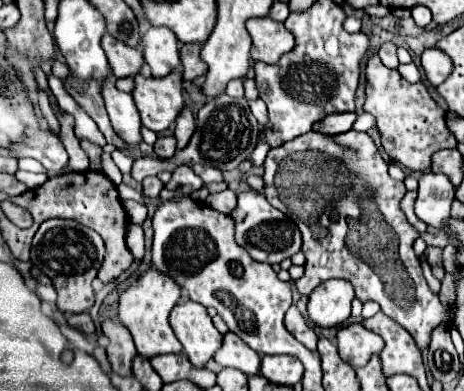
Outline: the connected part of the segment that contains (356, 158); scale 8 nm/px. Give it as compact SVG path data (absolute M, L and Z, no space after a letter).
M353 129L339 135L309 131L279 147L269 149L263 167L263 193L267 201L279 211L287 213L287 217L295 221L303 233L301 251L305 253L305 273L295 281L297 291L301 295L309 295L319 283L327 279L347 279L355 287L355 297L361 303L379 303L381 311L397 321L403 329L407 329L419 351L423 351L429 345L431 331L443 321L447 309L441 305L439 297L429 291L423 277L421 259L413 251L413 241L419 237L419 233L407 225L407 219L399 209L399 201L407 189L401 181L393 181L389 177L387 163L379 155L373 139L367 133L357 133Z

